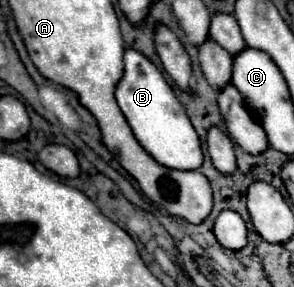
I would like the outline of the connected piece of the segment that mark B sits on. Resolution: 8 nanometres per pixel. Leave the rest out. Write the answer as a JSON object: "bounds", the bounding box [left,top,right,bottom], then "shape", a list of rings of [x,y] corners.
{"bounds":[116,49,202,169],"shape":[[[126,49],[124,53],[124,75],[116,85],[116,101],[128,119],[140,145],[164,167],[170,169],[198,169],[202,165],[200,137],[194,131],[182,103],[174,95],[172,87],[166,83],[164,75],[150,63],[142,53]]]}

